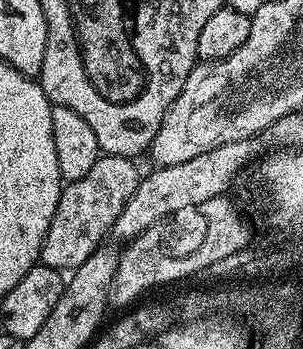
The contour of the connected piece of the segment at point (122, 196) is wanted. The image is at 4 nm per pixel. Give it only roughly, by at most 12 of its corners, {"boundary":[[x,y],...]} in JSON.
{"boundary":[[100,155],[64,183],[40,261],[74,270],[111,236],[141,172]]}

